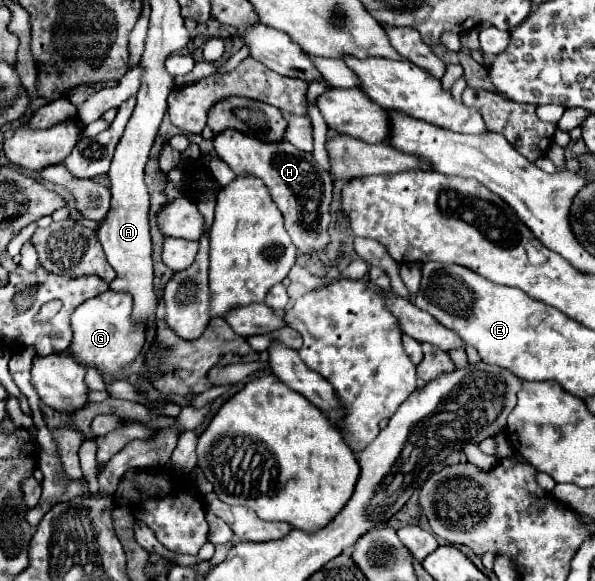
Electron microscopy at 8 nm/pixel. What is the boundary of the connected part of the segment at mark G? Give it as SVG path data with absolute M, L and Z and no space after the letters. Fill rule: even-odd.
M105 291L97 295L95 305L91 305L91 299L87 299L81 307L77 307L71 315L71 327L73 327L73 341L69 347L69 355L75 357L79 363L93 365L95 369L103 373L115 373L123 367L127 367L137 355L141 355L147 335L145 325L137 323L131 315L133 299L125 293Z

